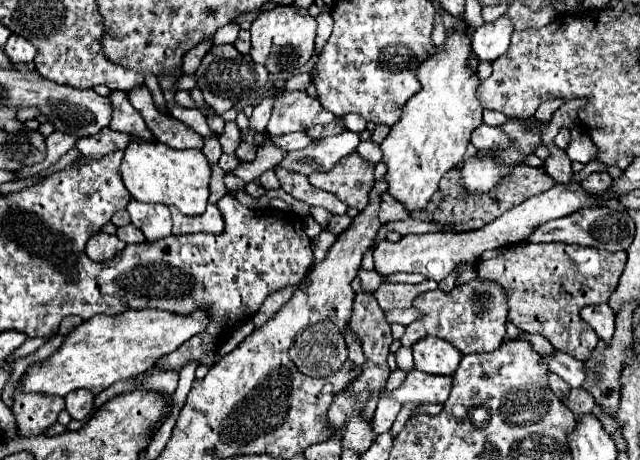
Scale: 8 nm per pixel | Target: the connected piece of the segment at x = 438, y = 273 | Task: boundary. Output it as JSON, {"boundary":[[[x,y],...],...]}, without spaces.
{"boundary":[[[555,185],[549,191],[543,191],[539,195],[529,197],[527,201],[523,201],[521,205],[505,211],[497,221],[485,225],[479,231],[471,231],[471,233],[423,233],[423,235],[405,235],[401,237],[401,241],[391,243],[391,241],[381,241],[381,245],[375,247],[373,251],[373,259],[375,259],[375,271],[383,277],[389,277],[393,273],[421,273],[427,279],[433,281],[443,281],[449,271],[457,265],[457,263],[473,263],[481,257],[483,251],[489,249],[497,249],[497,247],[505,247],[511,243],[517,243],[521,239],[525,239],[525,235],[531,235],[535,227],[557,219],[557,217],[565,217],[581,207],[591,207],[597,205],[587,191],[581,185]]]}

